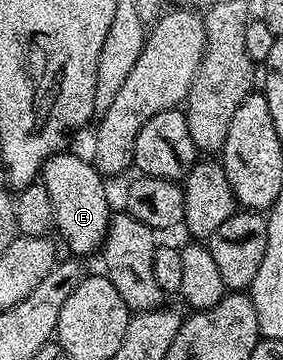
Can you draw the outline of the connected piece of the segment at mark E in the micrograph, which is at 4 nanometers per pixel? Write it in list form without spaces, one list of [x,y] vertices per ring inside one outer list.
[[[61,152],[51,154],[44,162],[42,171],[42,181],[46,188],[46,193],[50,195],[50,204],[54,207],[54,220],[56,221],[54,230],[58,235],[59,241],[68,245],[69,255],[84,256],[80,254],[92,254],[101,249],[104,244],[104,237],[108,235],[108,223],[112,220],[114,213],[113,207],[108,207],[108,190],[104,187],[106,182],[105,175],[96,169],[91,161],[88,162],[84,158],[79,158],[76,154],[68,154],[69,152]]]

